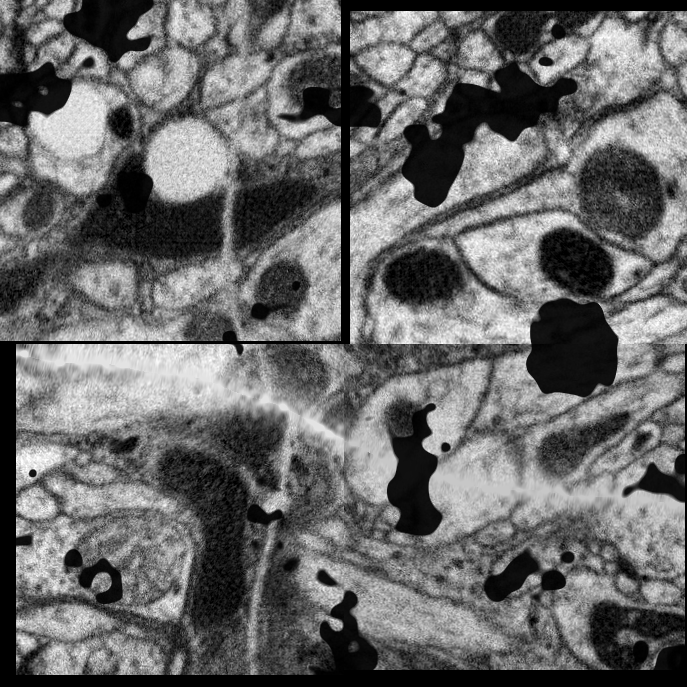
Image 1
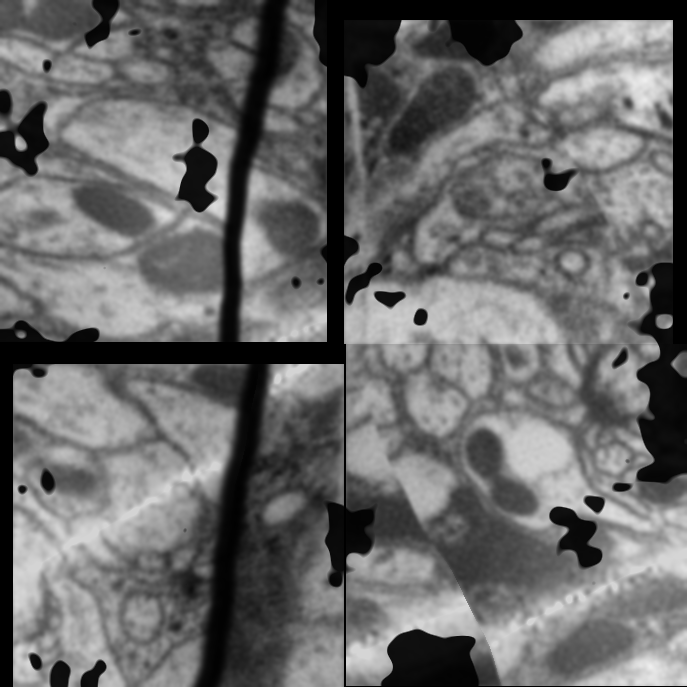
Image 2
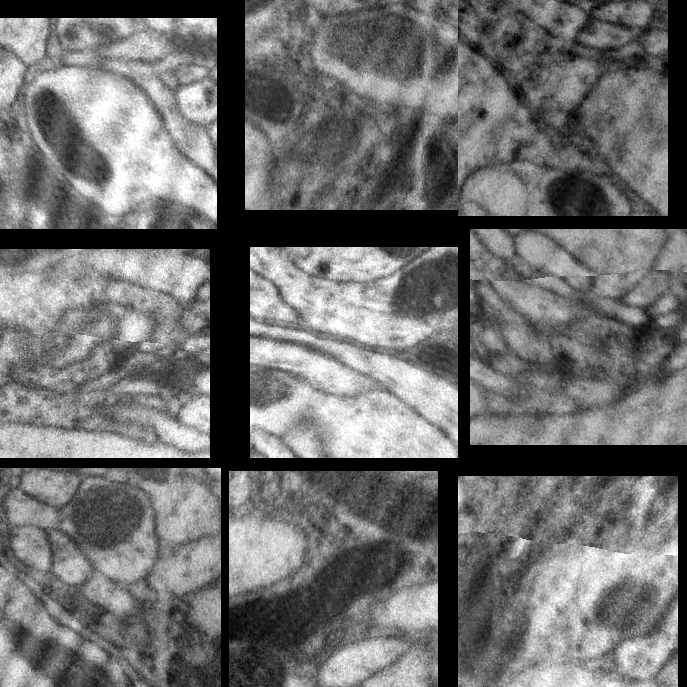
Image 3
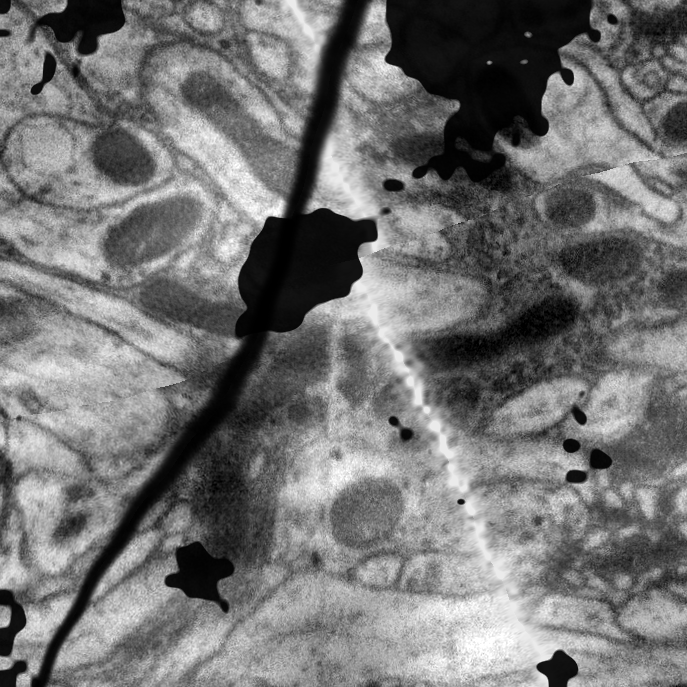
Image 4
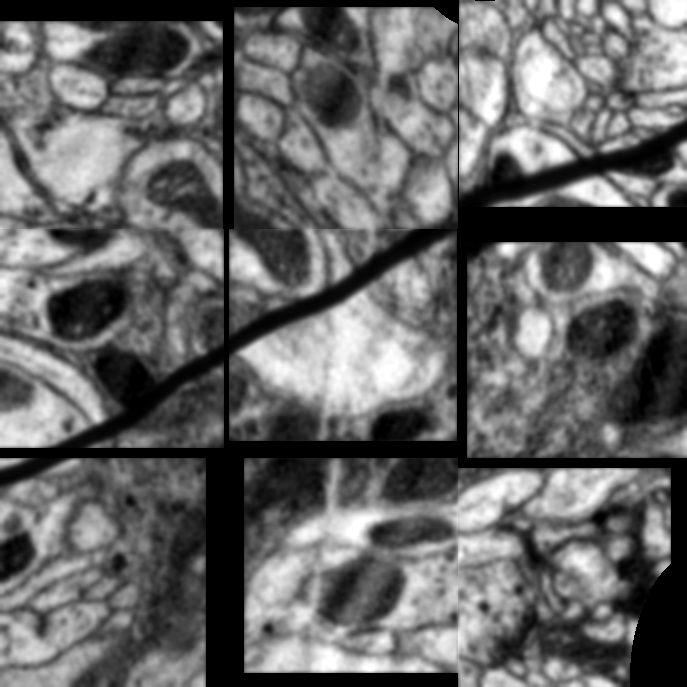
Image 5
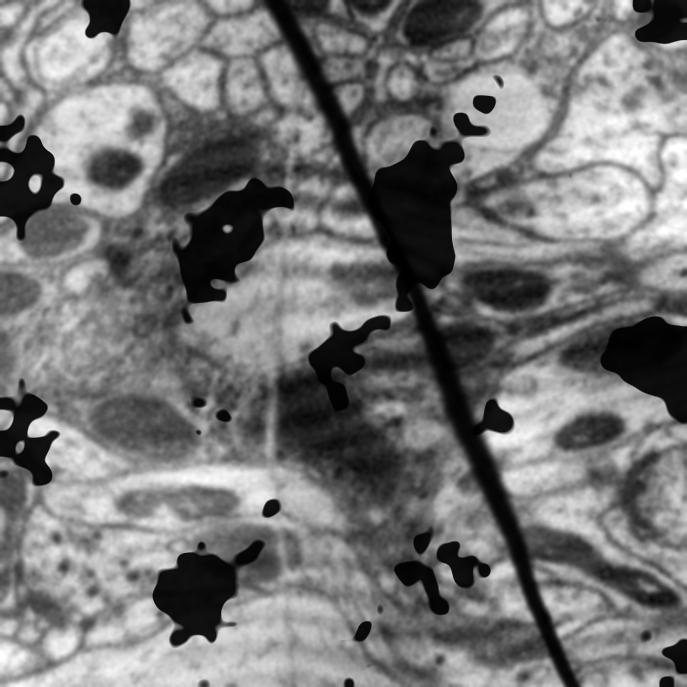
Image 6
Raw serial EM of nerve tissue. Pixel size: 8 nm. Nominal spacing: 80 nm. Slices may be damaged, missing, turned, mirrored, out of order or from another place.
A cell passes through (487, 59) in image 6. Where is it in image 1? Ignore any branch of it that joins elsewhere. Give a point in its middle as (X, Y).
(564, 54)

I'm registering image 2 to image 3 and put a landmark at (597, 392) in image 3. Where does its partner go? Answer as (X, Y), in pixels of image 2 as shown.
(141, 663)

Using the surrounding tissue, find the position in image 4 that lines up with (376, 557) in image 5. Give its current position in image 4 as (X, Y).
(376, 470)

